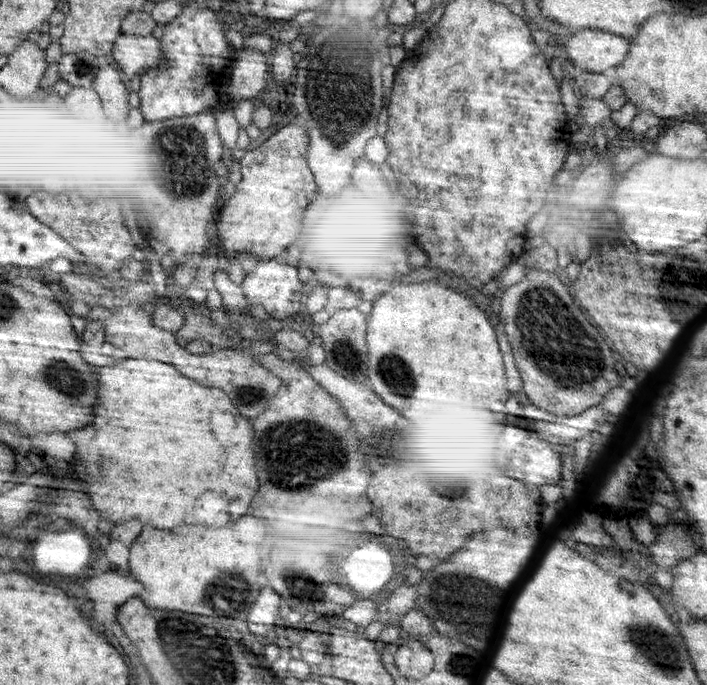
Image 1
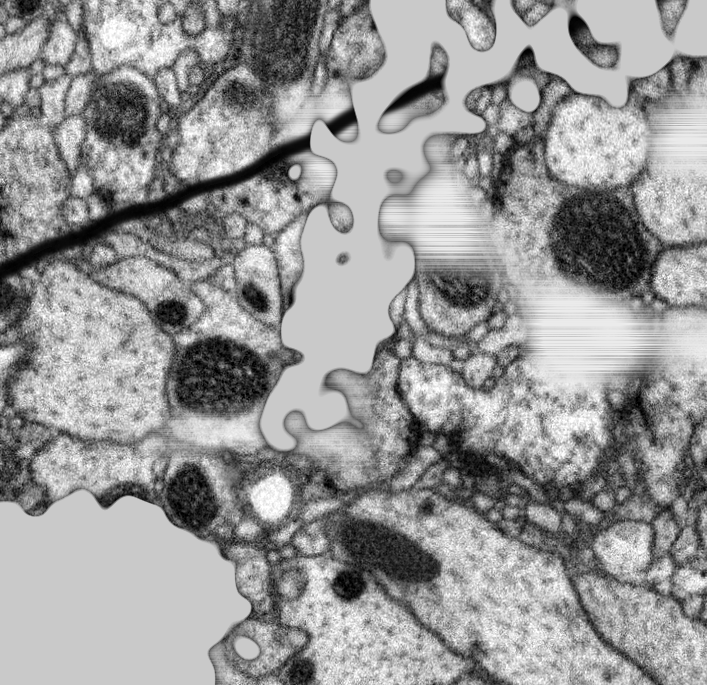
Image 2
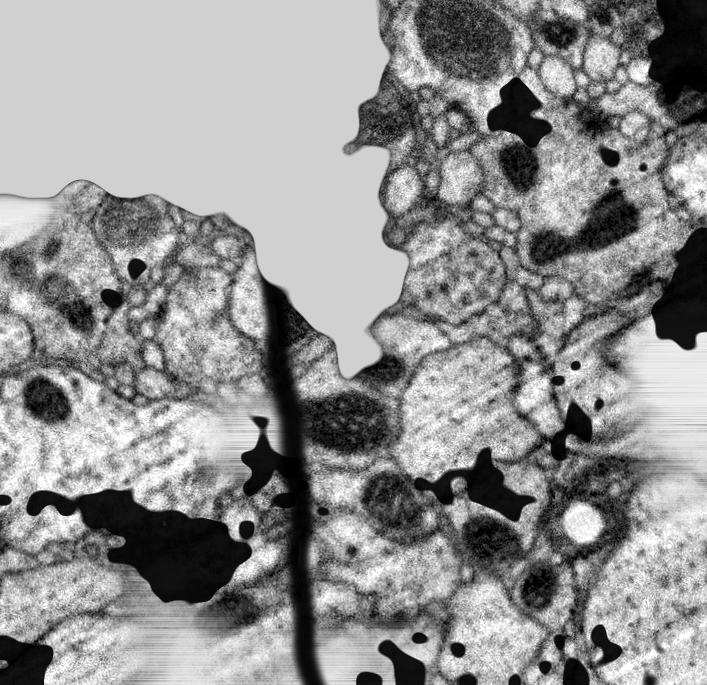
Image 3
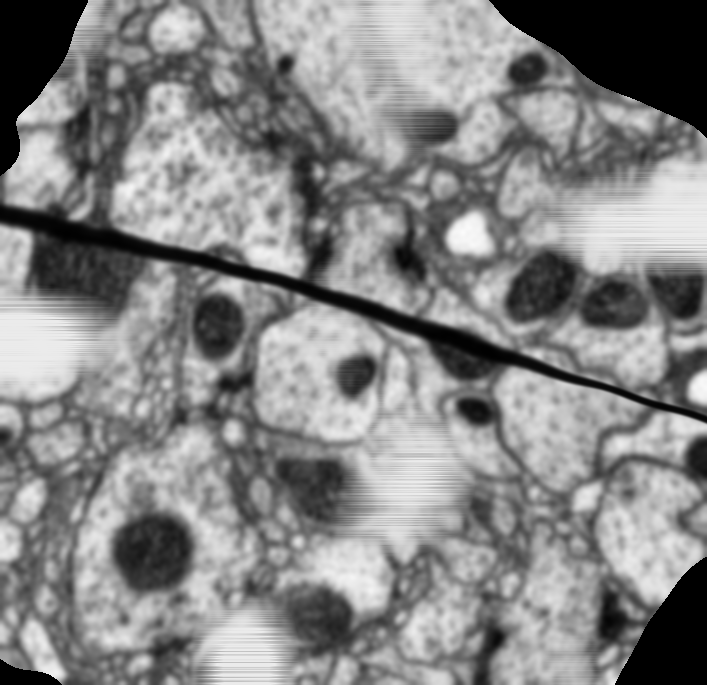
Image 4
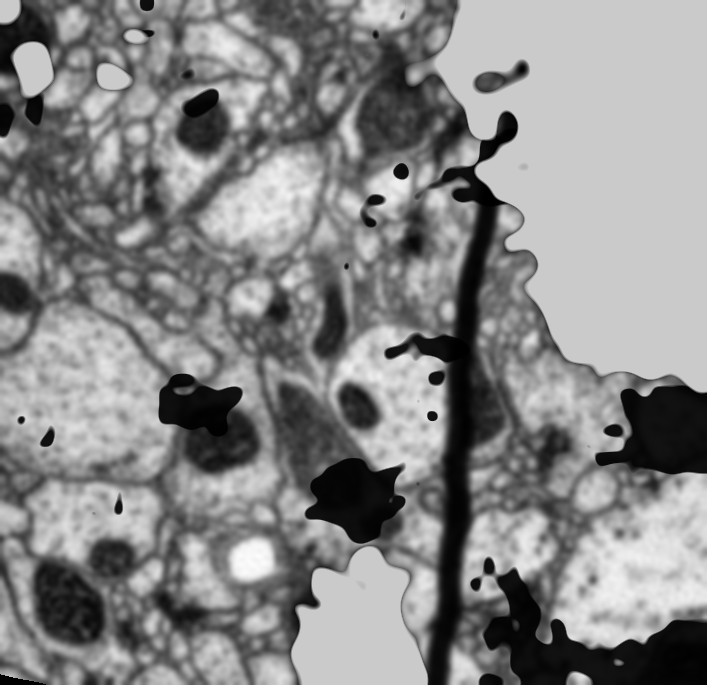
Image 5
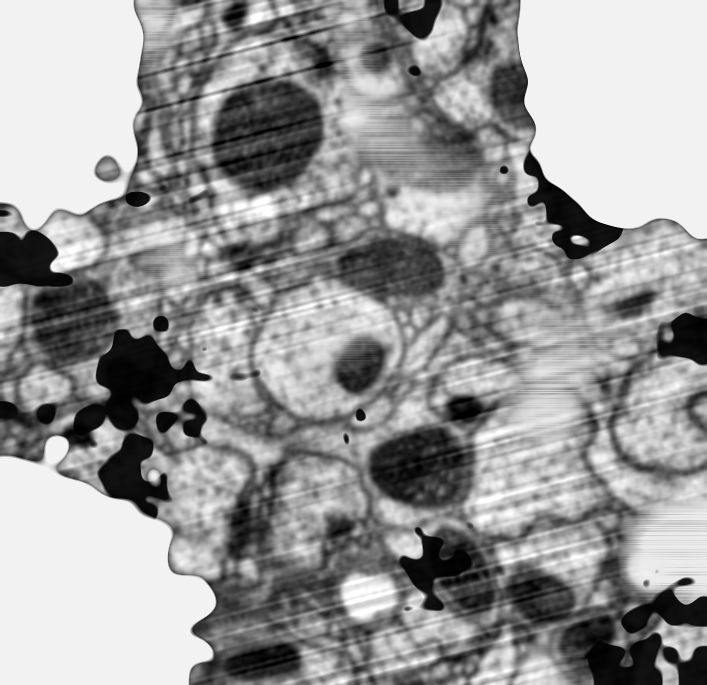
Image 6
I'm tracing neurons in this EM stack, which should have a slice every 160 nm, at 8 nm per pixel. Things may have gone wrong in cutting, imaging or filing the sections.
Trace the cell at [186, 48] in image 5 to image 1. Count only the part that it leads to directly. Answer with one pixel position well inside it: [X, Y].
[137, 55]

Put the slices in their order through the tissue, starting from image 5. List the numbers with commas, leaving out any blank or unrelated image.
5, 1, 2, 4, 6, 3

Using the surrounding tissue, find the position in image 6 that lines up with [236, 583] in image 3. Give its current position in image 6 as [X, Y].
[246, 631]

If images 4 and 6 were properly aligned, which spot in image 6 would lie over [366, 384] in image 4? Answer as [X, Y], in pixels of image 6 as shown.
[372, 373]

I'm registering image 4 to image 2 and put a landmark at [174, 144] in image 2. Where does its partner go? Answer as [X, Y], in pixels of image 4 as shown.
[402, 605]

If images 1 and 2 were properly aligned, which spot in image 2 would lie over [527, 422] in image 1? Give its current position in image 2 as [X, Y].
[418, 351]

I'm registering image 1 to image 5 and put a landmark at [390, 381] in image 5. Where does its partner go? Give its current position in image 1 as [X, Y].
[418, 349]

